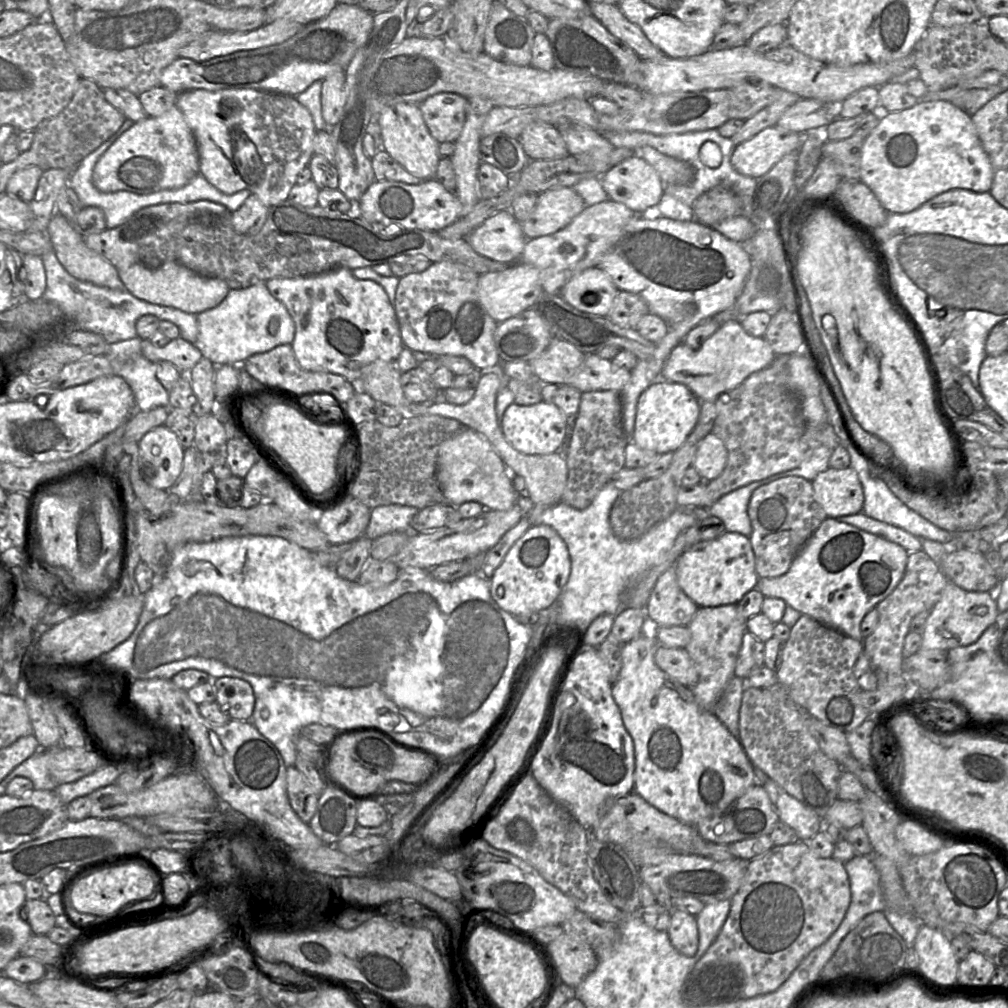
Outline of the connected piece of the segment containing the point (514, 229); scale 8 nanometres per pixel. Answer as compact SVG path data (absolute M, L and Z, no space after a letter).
M511 210L494 213L466 239L476 253L508 264L520 260L527 240Z

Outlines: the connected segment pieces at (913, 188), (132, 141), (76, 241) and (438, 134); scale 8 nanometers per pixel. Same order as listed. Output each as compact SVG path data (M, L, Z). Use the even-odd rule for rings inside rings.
M920 100L911 108L880 114L878 125L867 136L862 146L860 180L871 189L889 214L904 214L952 189L966 189L976 193L990 192L994 168L970 114L950 101Z
M174 105L161 116L148 116L125 131L97 161L92 183L103 193L129 191L151 194L181 188L198 174L199 159L194 135Z
M55 212L48 224L46 233L52 242L53 250L59 262L71 276L97 286L111 289L125 289L119 278L117 268L101 255L88 248L83 236L74 229L69 220L61 214Z
M443 92L426 98L418 107L435 140L443 143L458 139L466 119L468 98Z

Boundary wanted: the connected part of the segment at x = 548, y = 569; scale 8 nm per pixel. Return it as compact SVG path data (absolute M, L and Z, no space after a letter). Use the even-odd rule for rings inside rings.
M548 525L531 526L509 549L490 578L489 592L495 603L513 616L548 608L560 595L571 570L567 545Z

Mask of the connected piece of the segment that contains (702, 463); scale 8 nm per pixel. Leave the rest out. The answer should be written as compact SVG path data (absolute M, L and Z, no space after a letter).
M709 433L699 442L692 466L703 481L711 481L723 472L727 459L728 452L723 441Z

